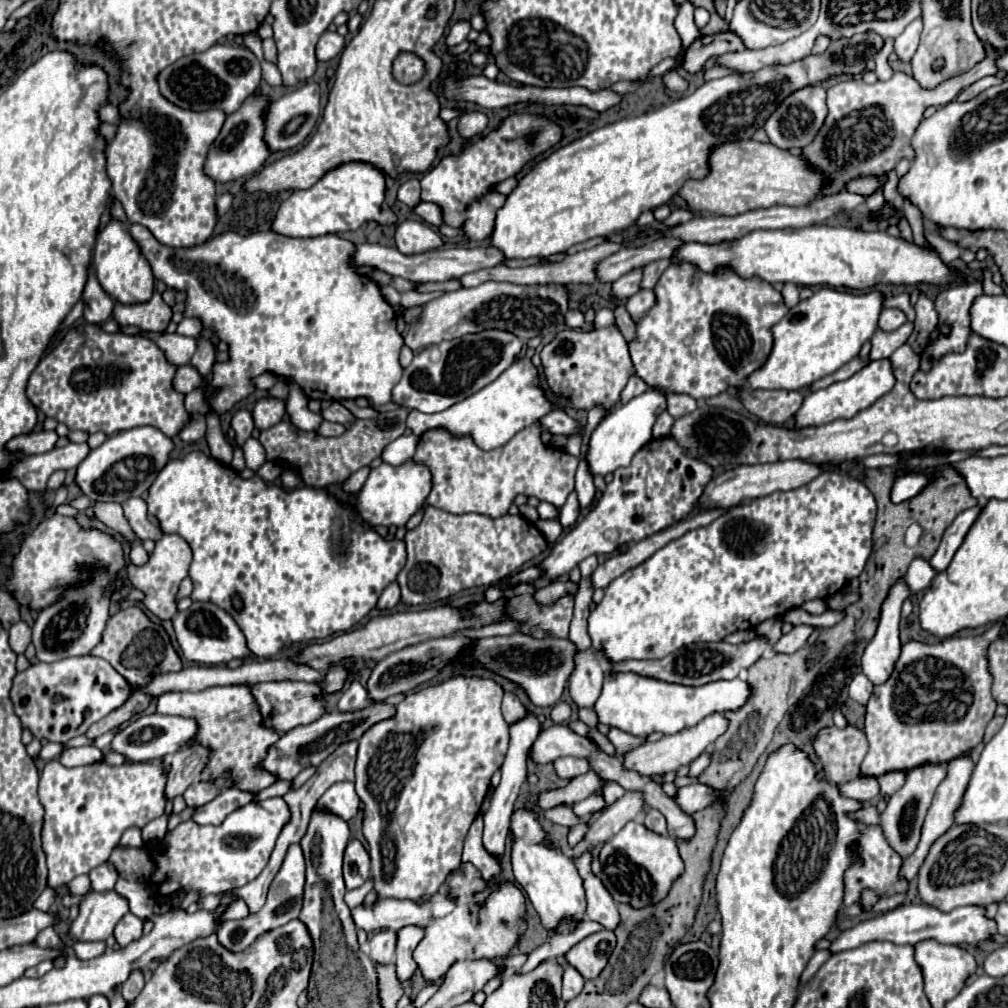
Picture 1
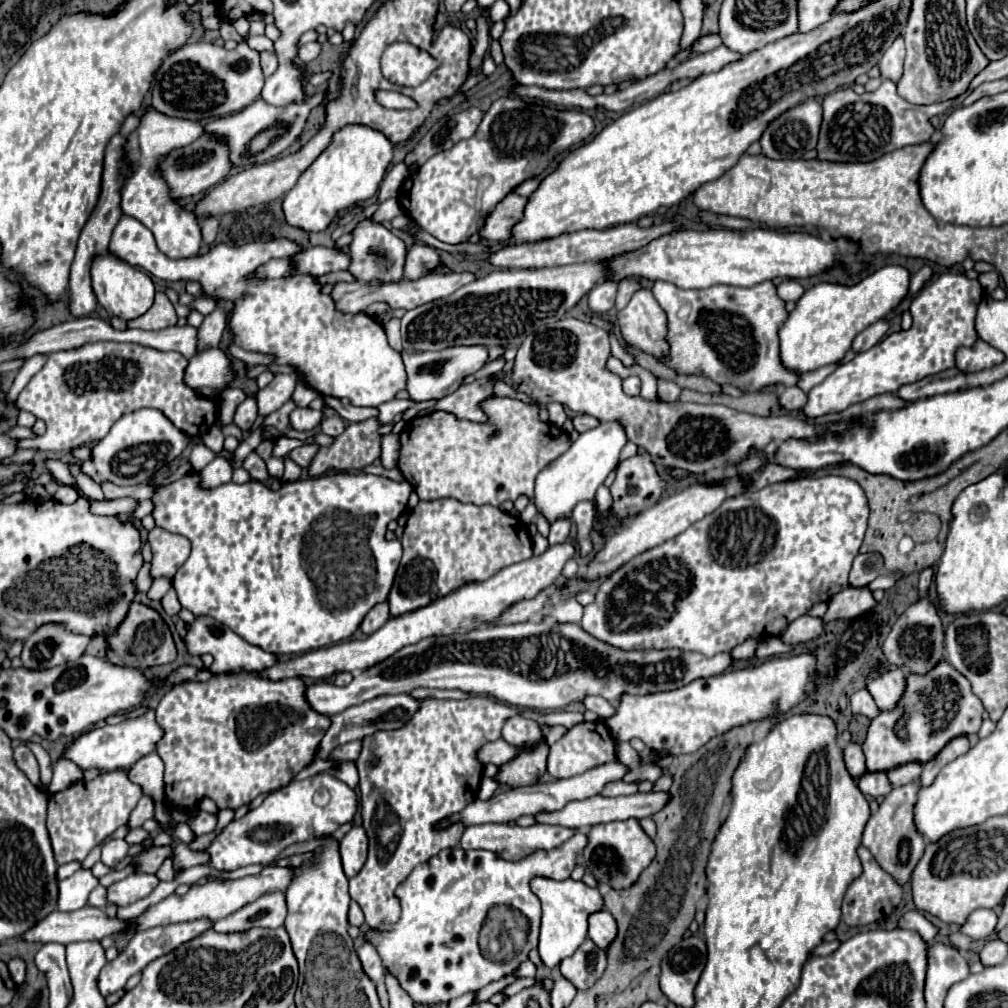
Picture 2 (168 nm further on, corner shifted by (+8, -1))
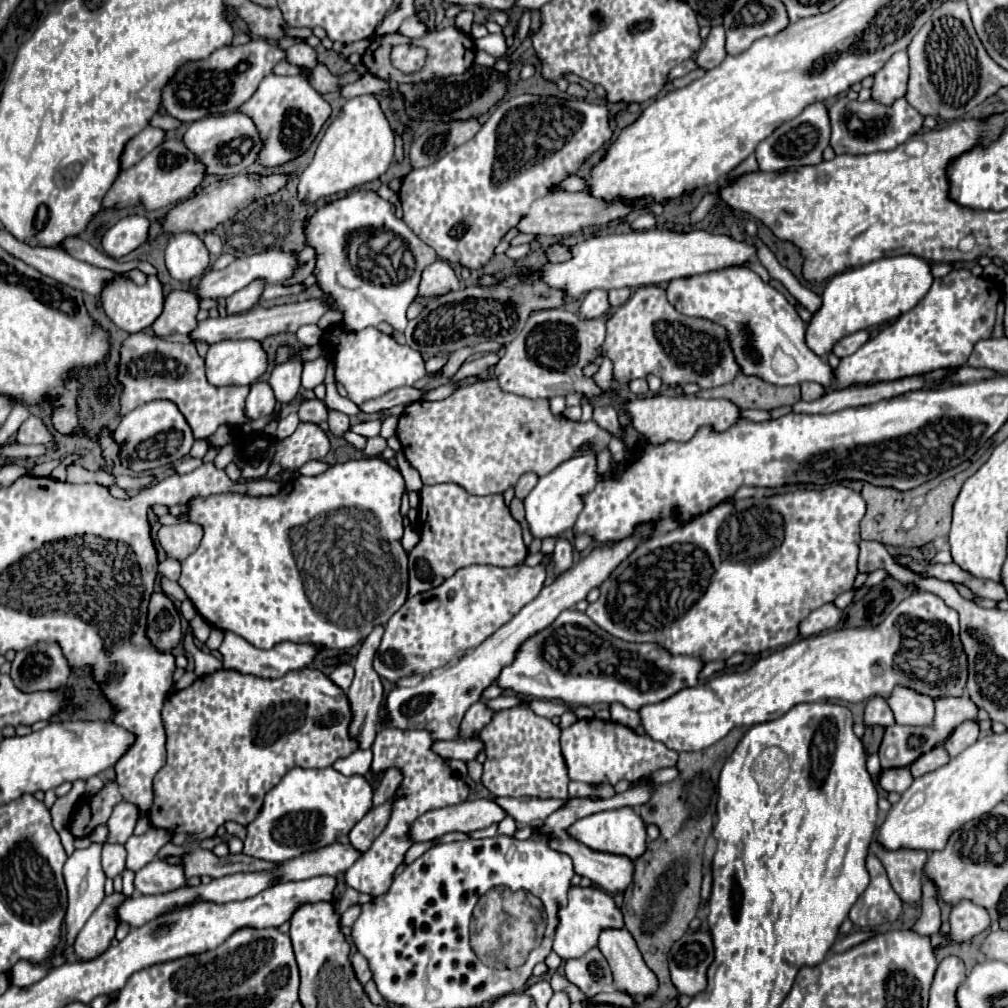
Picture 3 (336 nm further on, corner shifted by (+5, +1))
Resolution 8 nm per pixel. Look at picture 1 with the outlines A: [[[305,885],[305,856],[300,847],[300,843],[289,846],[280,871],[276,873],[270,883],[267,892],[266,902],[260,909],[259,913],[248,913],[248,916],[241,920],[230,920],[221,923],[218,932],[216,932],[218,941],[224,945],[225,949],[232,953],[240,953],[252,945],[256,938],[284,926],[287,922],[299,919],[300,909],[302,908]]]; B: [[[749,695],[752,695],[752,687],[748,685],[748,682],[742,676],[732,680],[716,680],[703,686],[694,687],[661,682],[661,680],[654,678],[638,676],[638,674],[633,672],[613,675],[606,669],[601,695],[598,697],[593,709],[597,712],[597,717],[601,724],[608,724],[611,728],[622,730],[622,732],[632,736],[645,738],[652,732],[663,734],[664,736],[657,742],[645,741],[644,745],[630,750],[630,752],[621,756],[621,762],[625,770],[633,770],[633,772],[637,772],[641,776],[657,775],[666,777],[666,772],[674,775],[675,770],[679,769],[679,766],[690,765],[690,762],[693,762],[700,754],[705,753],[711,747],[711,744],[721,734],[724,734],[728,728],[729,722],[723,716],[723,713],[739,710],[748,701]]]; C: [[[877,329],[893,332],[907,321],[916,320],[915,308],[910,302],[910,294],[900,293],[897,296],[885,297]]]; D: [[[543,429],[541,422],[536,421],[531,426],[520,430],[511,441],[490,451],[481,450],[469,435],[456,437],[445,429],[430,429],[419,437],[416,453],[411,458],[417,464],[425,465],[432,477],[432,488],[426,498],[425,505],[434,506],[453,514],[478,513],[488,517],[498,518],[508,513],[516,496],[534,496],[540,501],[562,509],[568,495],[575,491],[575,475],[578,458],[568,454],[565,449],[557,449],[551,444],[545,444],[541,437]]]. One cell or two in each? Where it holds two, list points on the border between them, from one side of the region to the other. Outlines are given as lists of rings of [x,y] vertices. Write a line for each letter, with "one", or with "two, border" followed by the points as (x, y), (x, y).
A: one
B: two, border (722, 714), (718, 712), (708, 714), (694, 725), (685, 727), (676, 733), (664, 735)
C: two, border (882, 309), (885, 307), (901, 309), (906, 314), (907, 320)
D: one

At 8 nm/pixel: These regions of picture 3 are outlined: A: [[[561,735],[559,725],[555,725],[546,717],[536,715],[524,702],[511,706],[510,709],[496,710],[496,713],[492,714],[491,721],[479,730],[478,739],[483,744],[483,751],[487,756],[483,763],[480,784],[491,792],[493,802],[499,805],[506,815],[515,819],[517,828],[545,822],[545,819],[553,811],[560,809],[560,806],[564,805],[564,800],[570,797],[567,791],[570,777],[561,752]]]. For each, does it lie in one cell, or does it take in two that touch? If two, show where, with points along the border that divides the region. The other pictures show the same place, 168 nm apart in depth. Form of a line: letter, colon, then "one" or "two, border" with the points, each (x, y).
A: two, border (492, 797), (494, 795), (516, 797), (527, 795), (540, 799), (558, 798), (563, 800)

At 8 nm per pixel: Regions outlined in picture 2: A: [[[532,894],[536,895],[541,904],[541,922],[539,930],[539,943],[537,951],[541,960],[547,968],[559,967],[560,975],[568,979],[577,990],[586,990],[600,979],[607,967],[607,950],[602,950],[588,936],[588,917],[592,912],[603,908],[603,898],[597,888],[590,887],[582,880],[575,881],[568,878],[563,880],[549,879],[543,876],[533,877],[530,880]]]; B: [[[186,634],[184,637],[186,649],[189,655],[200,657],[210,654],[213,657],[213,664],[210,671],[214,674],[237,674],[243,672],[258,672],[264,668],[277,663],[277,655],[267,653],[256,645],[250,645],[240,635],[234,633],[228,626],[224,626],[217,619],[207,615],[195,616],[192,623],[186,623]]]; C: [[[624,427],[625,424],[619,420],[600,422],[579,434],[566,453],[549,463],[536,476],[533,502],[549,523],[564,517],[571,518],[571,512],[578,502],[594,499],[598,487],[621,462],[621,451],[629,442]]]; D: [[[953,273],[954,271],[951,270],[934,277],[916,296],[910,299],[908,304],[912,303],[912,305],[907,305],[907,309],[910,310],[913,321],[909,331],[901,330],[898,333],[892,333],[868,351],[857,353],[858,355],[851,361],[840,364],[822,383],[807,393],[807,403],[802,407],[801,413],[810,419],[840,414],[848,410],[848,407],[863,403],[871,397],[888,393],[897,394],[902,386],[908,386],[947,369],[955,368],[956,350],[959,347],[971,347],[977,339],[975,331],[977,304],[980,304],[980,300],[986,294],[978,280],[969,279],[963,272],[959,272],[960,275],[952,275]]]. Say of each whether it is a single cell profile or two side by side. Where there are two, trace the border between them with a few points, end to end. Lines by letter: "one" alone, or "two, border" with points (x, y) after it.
A: two, border (587, 938), (572, 954), (566, 956), (558, 966)
B: one
C: one
D: one

